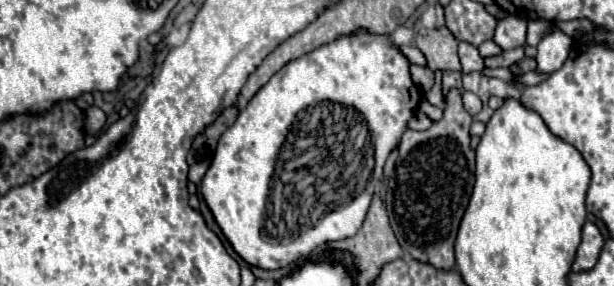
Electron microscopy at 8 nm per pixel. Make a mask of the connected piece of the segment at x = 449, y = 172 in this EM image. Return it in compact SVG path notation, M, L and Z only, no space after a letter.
M451 90L447 96L447 104L443 110L443 118L431 128L423 132L405 132L401 138L399 146L399 156L395 160L395 172L389 178L387 184L387 214L393 226L393 232L401 244L401 248L411 254L419 262L427 262L435 268L441 270L451 270L455 268L455 254L453 254L453 244L457 236L459 222L463 218L463 212L469 204L469 196L473 190L475 182L475 152L469 146L469 128L471 128L471 116L465 114L463 102L461 102L461 92Z

